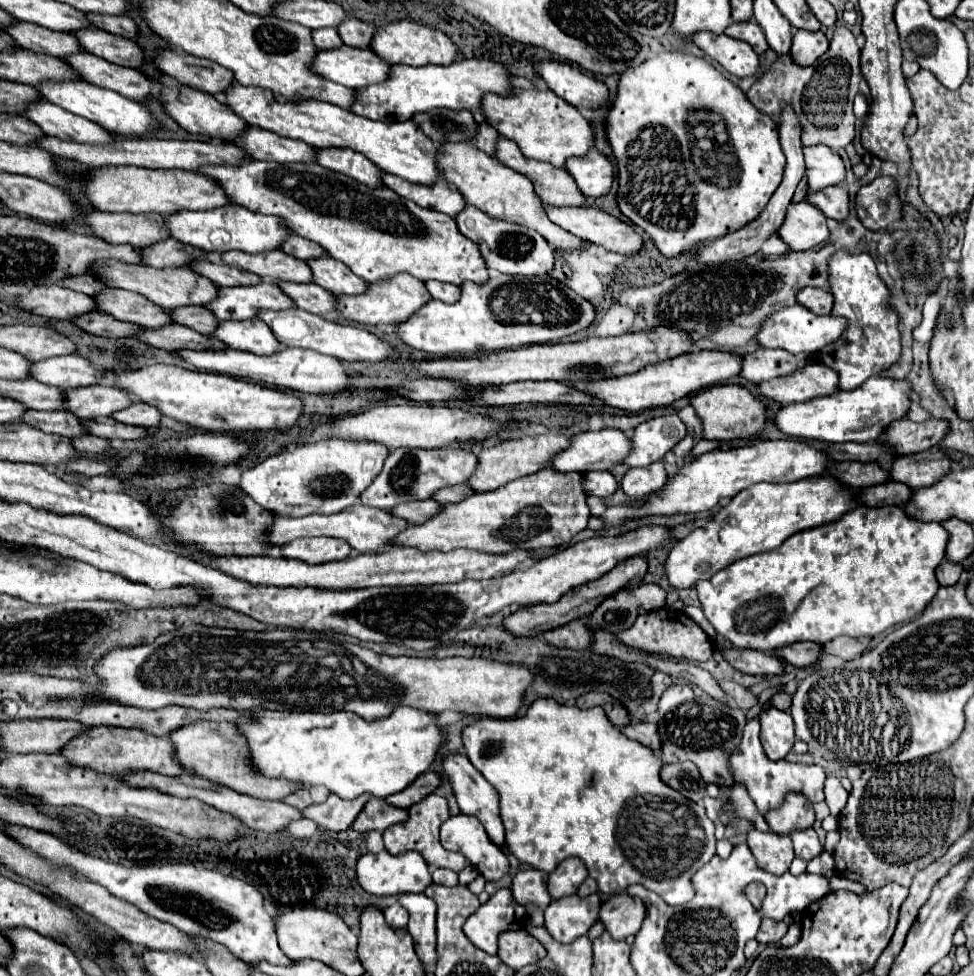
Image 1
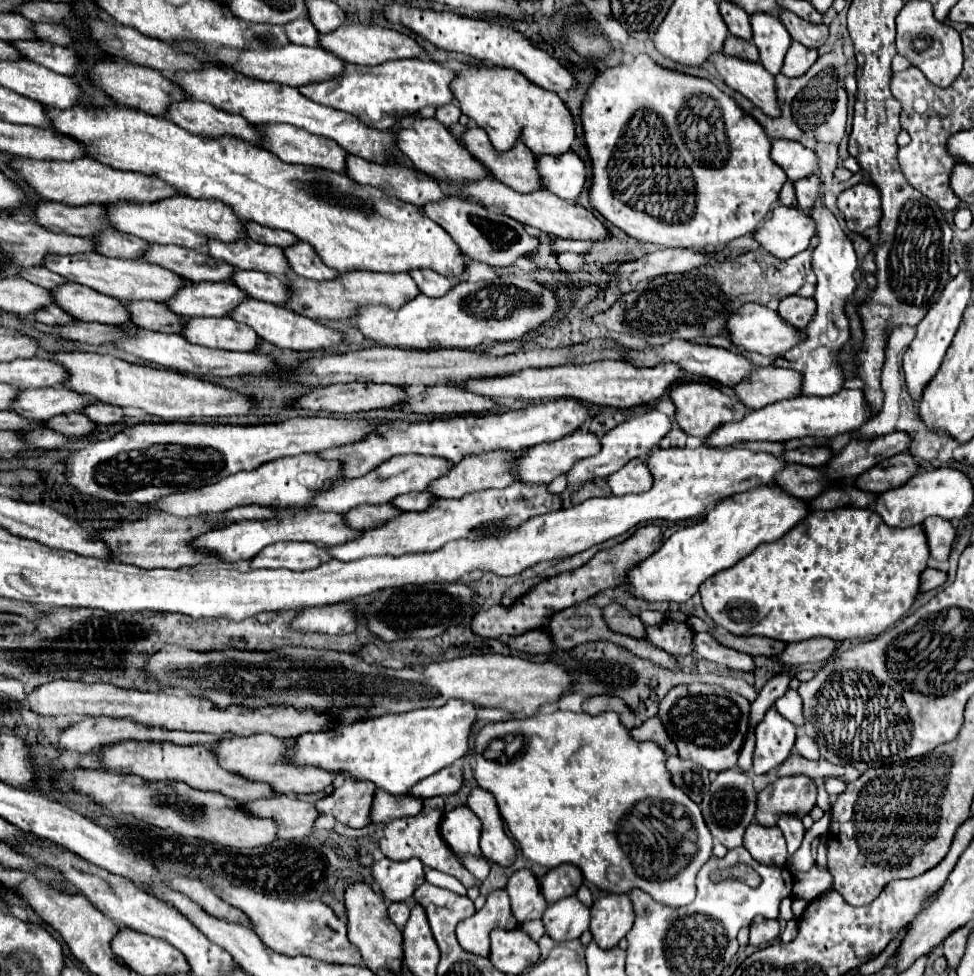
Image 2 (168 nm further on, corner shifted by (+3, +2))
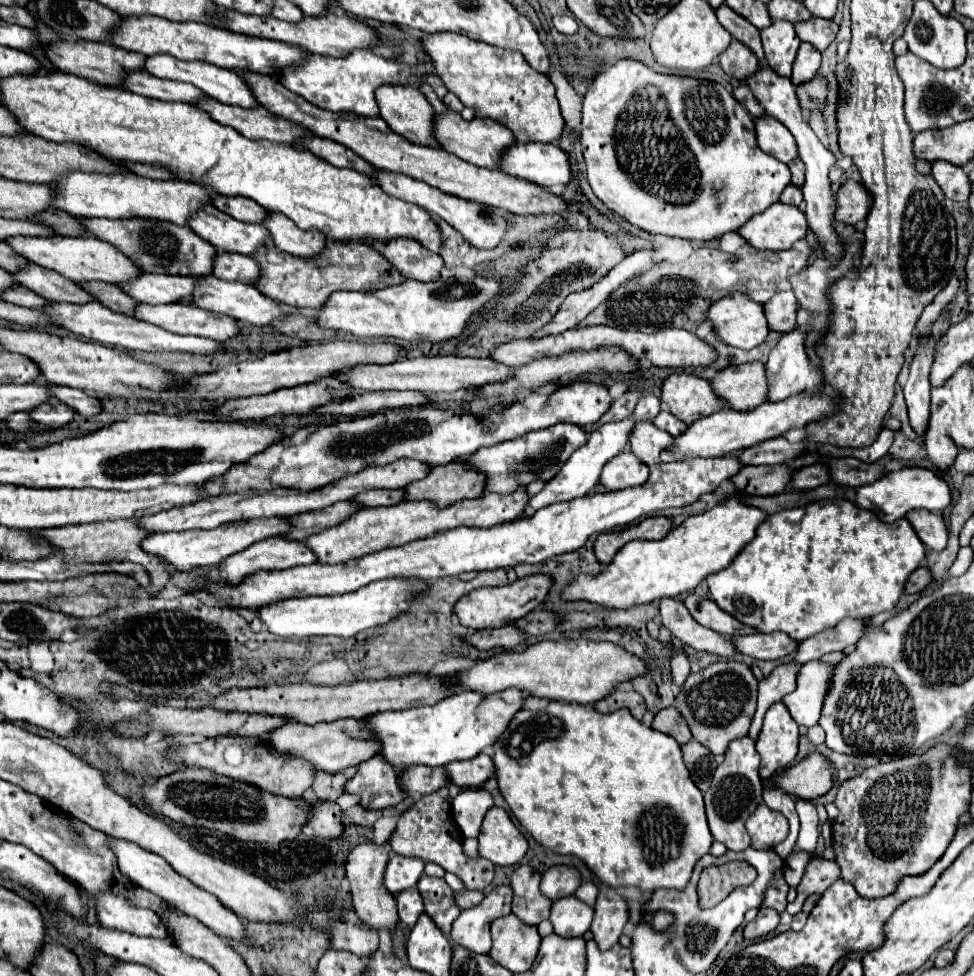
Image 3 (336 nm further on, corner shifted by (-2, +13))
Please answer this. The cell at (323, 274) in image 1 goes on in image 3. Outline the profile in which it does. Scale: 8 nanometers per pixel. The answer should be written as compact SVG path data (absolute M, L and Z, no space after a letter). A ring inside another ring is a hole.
M271 212L271 216L263 222L273 238L273 244L279 252L287 252L291 256L299 258L317 258L323 254L325 238L319 232L301 230L295 222L291 222L287 216L279 212Z

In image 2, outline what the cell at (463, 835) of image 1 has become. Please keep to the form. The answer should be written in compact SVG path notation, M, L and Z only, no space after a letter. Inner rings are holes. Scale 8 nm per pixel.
M456 807L452 811L448 811L444 815L444 821L442 821L442 837L444 841L450 845L450 849L456 853L456 855L464 855L464 853L472 853L472 855L478 855L482 857L480 853L480 847L478 847L478 841L480 841L480 819L466 807Z

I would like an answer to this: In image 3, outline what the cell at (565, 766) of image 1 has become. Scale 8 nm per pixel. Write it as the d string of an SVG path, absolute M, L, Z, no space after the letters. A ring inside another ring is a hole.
M549 702L547 708L543 710L519 710L503 736L493 744L495 754L493 754L493 764L495 764L495 776L499 784L499 792L503 794L505 802L509 804L511 812L519 820L519 824L545 848L549 848L555 854L573 854L579 860L583 860L589 870L607 886L611 888L623 888L623 886L637 886L641 892L653 892L657 888L673 888L673 890L683 890L687 886L687 880L691 878L693 866L699 862L703 854L709 852L713 840L711 840L711 830L707 828L707 818L705 818L705 806L703 806L703 796L701 790L693 784L689 770L685 768L681 760L681 748L679 744L667 736L661 734L649 726L643 726L639 720L627 712L627 708L621 708L611 714L601 714L593 710L591 706L581 706L581 704L561 704L561 702Z

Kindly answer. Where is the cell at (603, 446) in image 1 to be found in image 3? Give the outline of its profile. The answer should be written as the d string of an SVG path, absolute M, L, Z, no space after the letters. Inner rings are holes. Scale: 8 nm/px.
M555 424L551 428L543 428L539 432L529 432L521 438L507 440L489 448L479 448L475 454L467 456L467 464L471 468L481 470L487 474L487 488L485 492L511 492L519 484L529 484L537 478L541 480L551 480L559 468L567 462L567 458L587 442L589 434L575 426L575 424Z

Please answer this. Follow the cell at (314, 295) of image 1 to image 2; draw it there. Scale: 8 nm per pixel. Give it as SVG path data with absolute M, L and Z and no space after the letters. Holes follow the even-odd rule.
M234 271L230 283L240 287L248 297L268 301L274 305L284 305L288 287L284 281L262 271Z

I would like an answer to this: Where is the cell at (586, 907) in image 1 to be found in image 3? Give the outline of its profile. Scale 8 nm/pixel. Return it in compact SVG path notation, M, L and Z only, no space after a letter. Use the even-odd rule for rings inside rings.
M565 896L563 900L555 900L549 916L555 934L563 938L583 936L593 920L593 908L583 904L577 896Z

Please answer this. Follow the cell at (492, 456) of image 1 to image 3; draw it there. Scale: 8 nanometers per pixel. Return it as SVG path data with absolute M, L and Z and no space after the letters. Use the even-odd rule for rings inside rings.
M453 460L445 466L433 466L423 480L411 482L407 488L407 500L433 500L437 506L449 506L463 498L477 498L483 492L483 476L479 472L471 472L471 468L463 468L463 460Z

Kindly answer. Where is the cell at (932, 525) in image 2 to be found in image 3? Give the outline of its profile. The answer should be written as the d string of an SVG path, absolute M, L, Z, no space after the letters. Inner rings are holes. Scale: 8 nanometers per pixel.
M913 510L907 512L907 520L915 528L917 536L923 540L923 544L931 550L945 550L949 532L945 526L945 520L939 512L929 512L929 510Z

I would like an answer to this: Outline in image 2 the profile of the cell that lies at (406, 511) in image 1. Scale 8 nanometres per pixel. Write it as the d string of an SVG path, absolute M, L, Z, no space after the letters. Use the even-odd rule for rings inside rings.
M362 505L362 507L354 507L352 511L344 513L344 523L352 529L364 531L370 527L378 527L382 525L386 519L392 519L394 515L400 515L402 511L394 511L394 507L388 505Z

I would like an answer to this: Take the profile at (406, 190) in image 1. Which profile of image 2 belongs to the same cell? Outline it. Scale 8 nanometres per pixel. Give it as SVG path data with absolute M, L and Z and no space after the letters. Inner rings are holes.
M352 153L346 155L346 175L360 185L378 187L386 195L392 195L400 201L418 207L444 199L442 191L438 191L438 187L434 187L430 179L418 179L418 175L410 175L410 171L402 171L402 167L378 165Z

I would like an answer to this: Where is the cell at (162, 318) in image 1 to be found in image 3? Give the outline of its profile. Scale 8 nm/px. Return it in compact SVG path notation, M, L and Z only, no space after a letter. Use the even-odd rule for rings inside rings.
M29 264L21 272L17 272L15 280L21 286L27 286L29 290L37 292L39 296L43 296L51 302L69 302L69 304L91 302L91 296L87 296L87 292L83 292L83 288L79 288L77 282L67 280L67 278L59 276L57 272L39 268L35 264Z

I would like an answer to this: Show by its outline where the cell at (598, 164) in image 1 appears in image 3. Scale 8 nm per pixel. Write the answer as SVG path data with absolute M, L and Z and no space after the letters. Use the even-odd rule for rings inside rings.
M513 144L501 162L499 170L547 188L565 186L573 176L569 154L559 144Z

